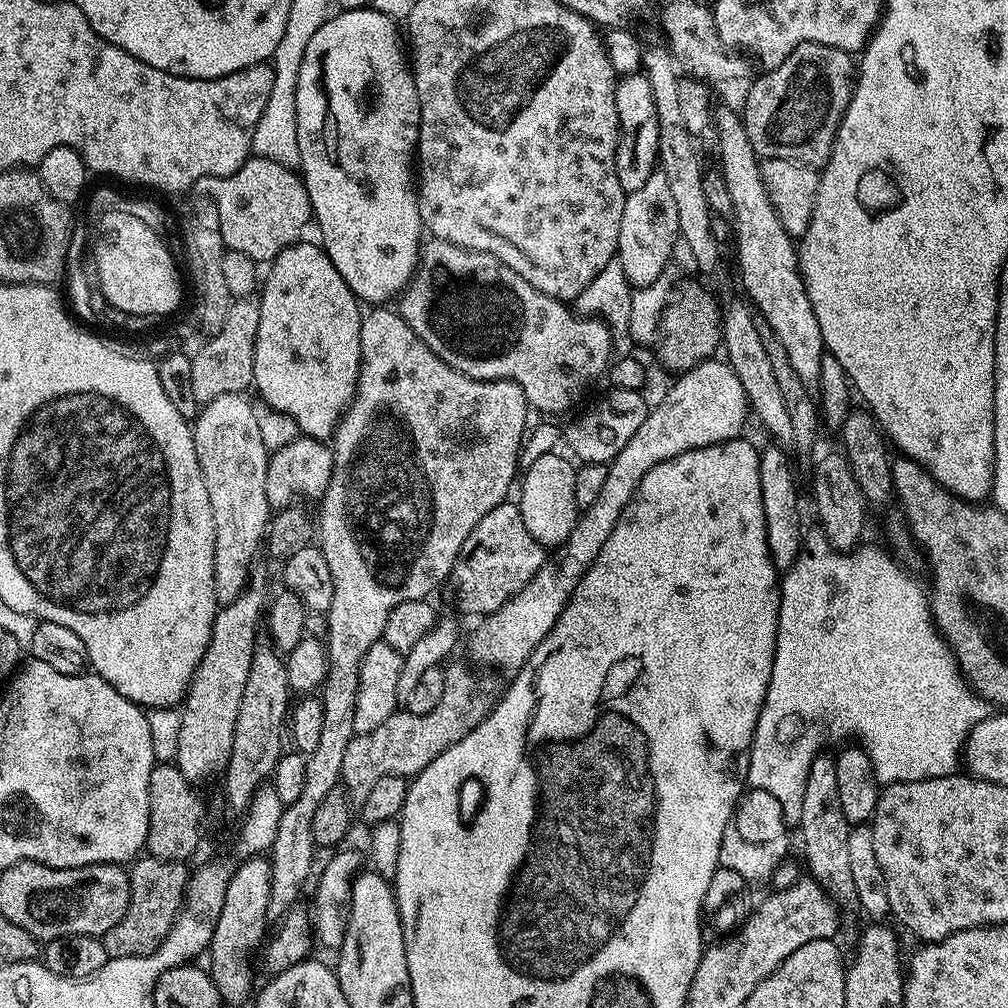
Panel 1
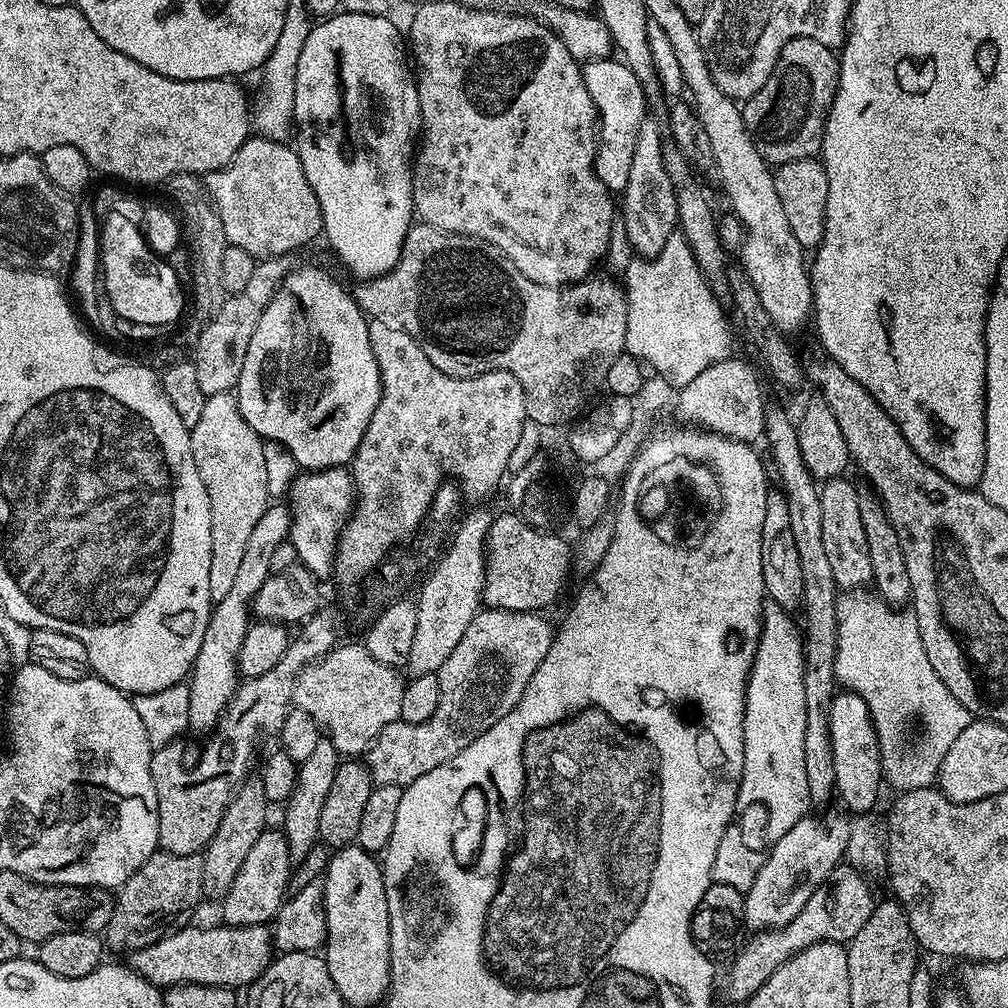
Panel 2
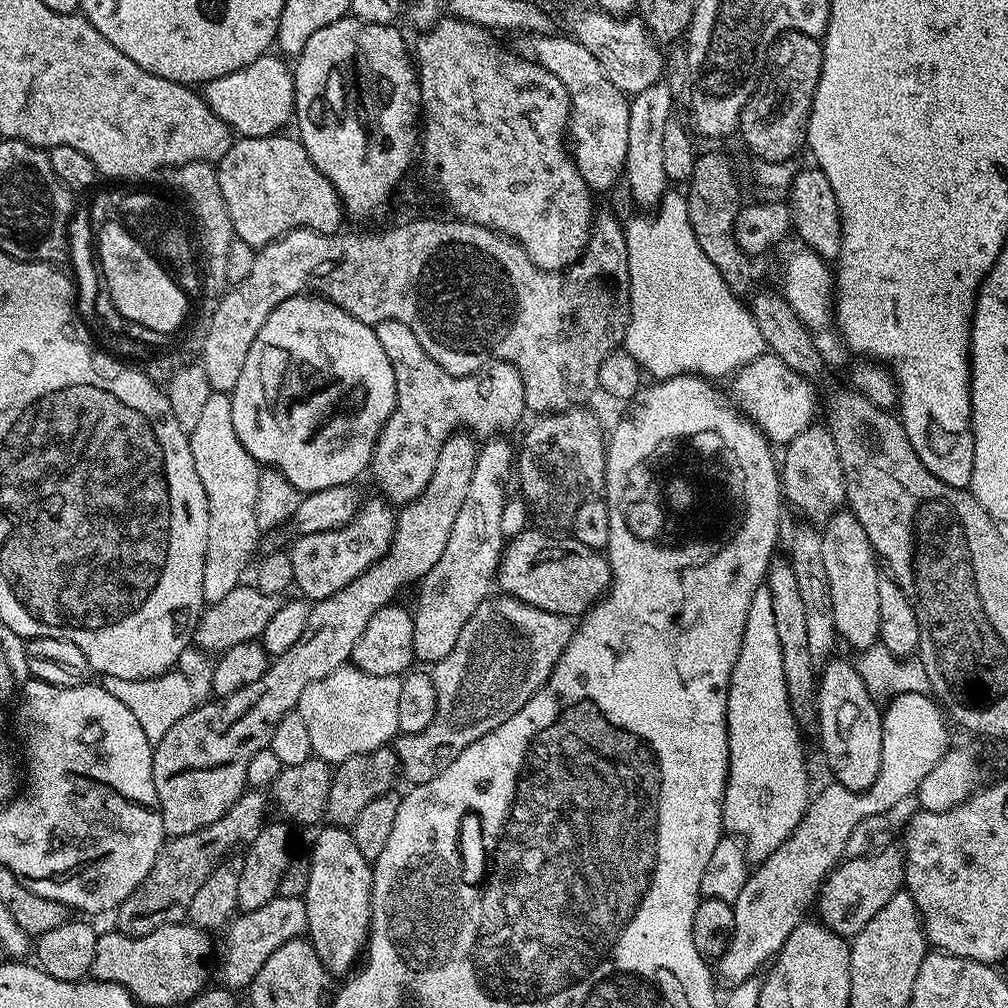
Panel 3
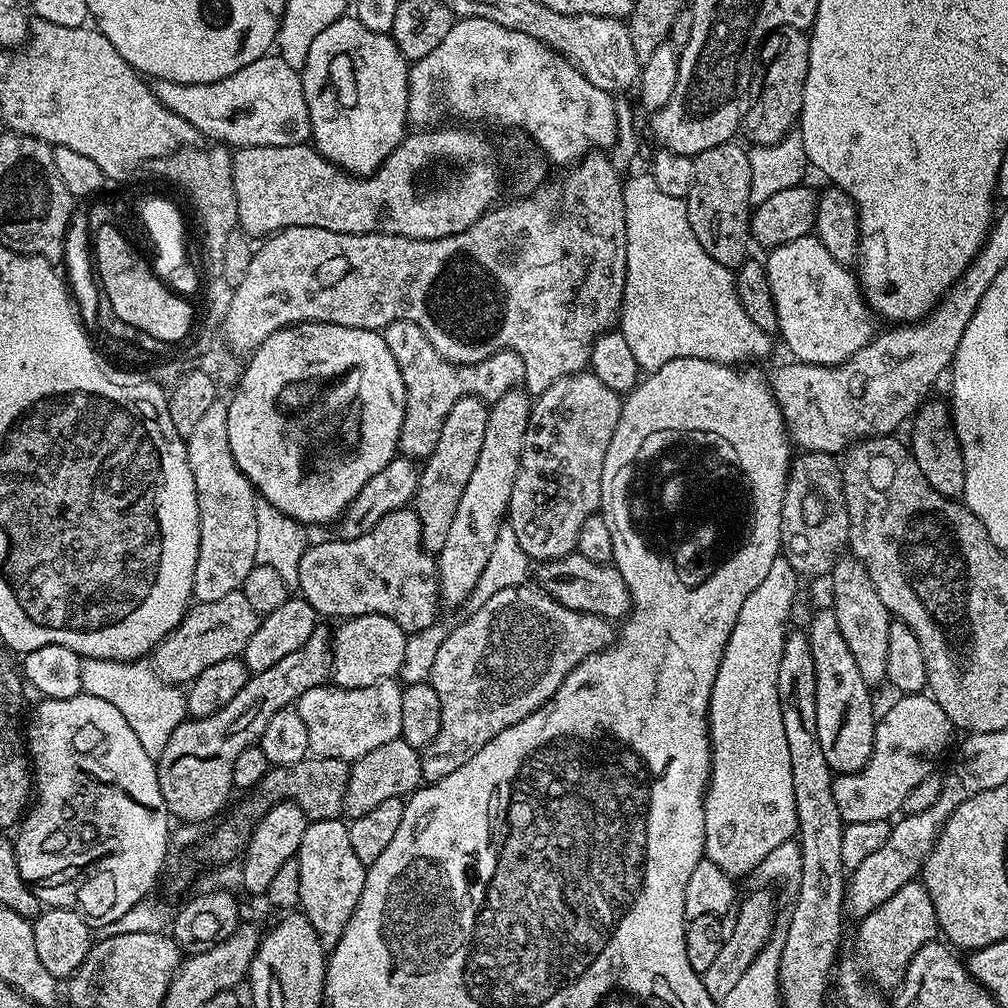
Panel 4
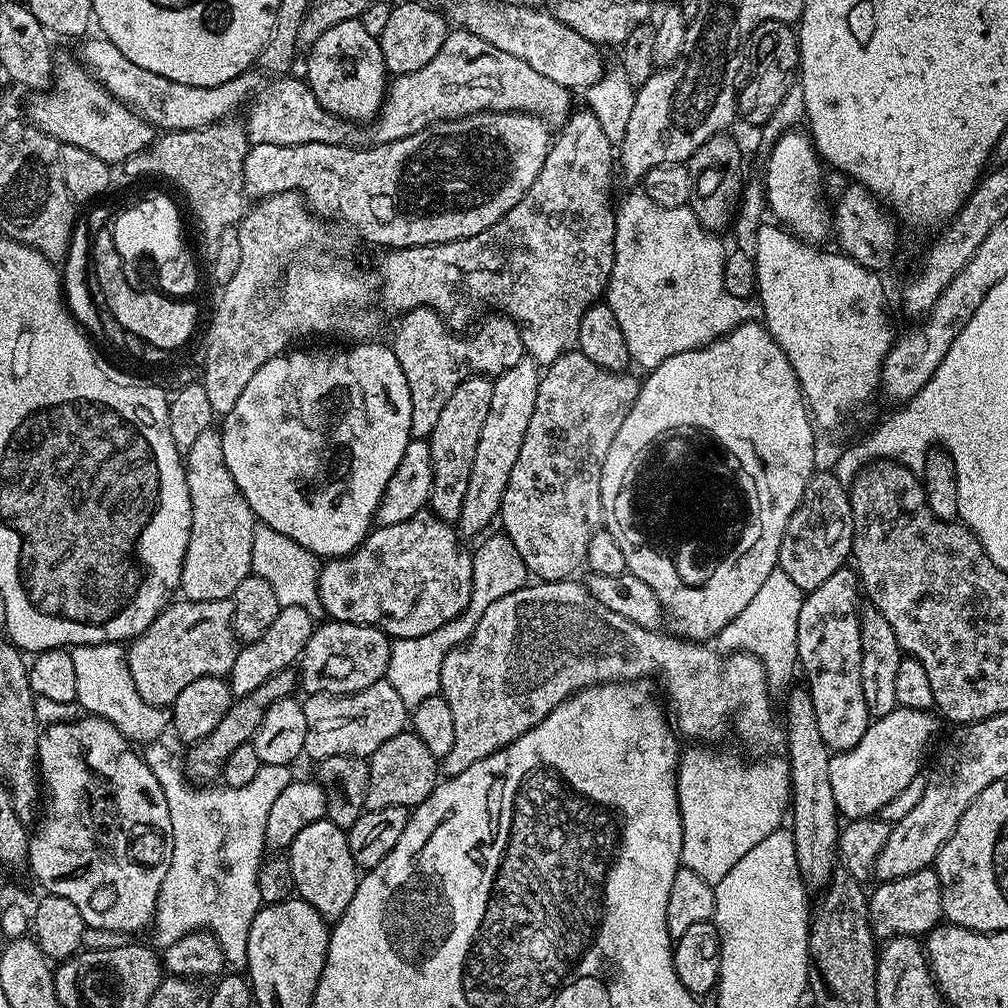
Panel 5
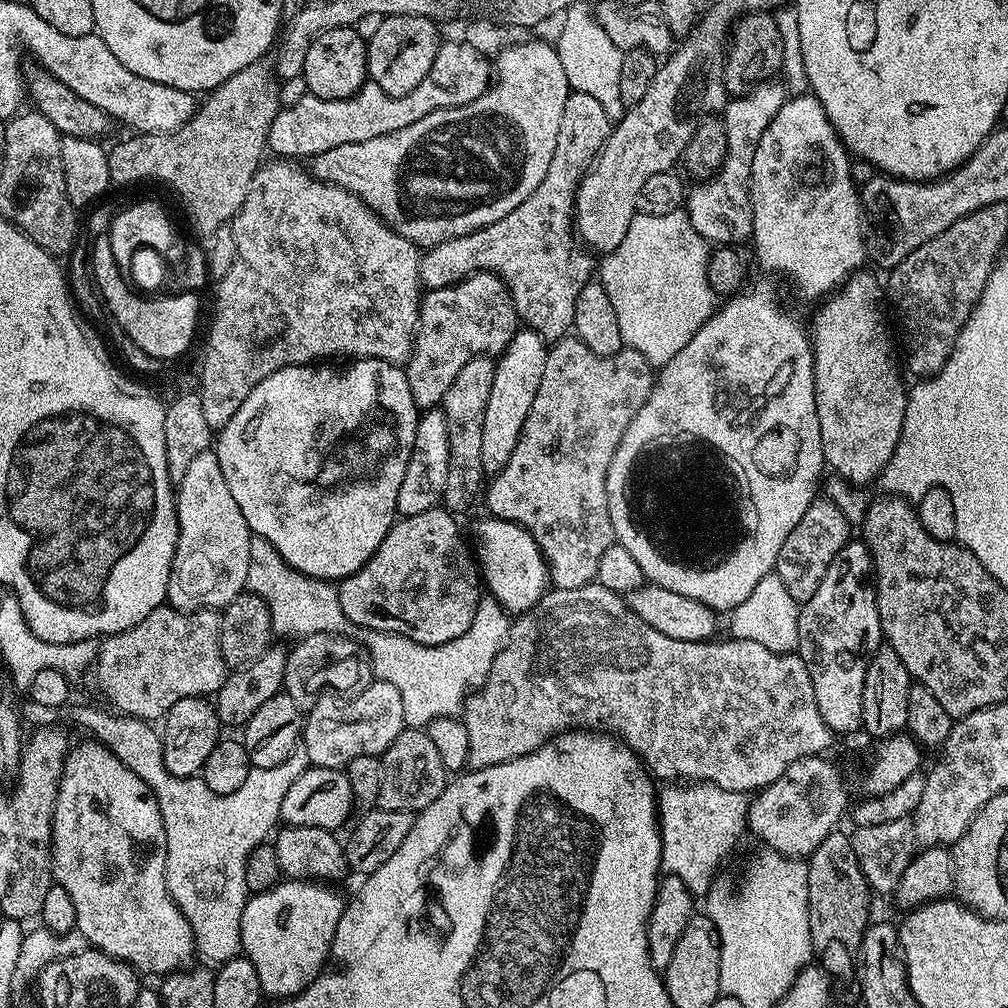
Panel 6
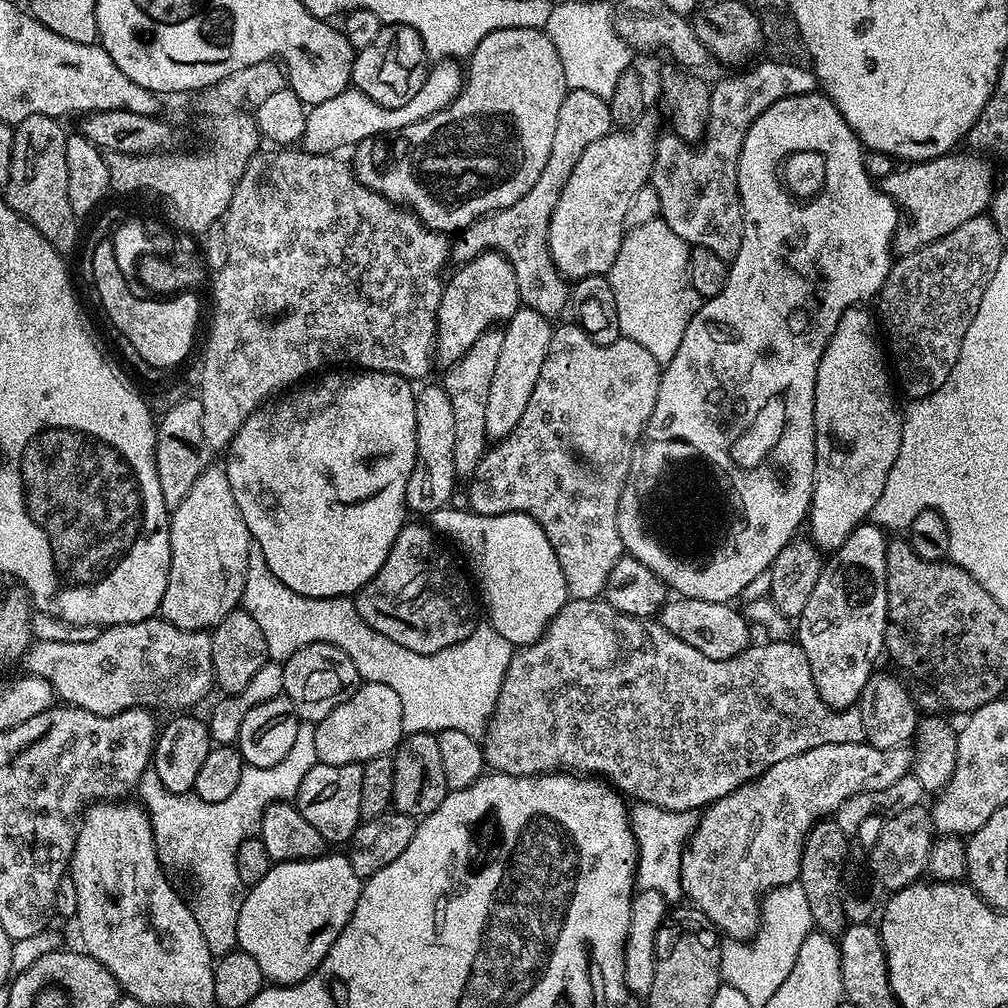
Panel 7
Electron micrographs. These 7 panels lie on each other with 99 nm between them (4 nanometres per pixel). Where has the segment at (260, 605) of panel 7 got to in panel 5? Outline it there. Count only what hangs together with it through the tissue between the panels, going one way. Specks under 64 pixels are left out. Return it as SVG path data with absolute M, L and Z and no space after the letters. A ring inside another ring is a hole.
M257 523L254 530L254 550L250 550L250 558L251 575L266 578L266 582L270 582L281 608L294 606L306 610L306 614L310 614L313 618L324 616L324 607L318 598L321 565L314 553L298 546L294 538L286 538L286 534L278 534L278 530L270 530L270 526ZM503 534L487 536L485 535L479 541L481 544L472 552L470 602L461 616L446 622L446 626L430 634L422 634L418 638L392 640L386 679L390 682L390 686L394 686L394 690L398 690L398 698L402 698L405 709L416 708L418 702L440 692L442 662L446 654L451 648L460 647L472 637L482 614L490 606L490 602L498 602L498 598L523 588L529 583L530 573L522 562L522 554L514 550L514 542L510 542L510 538Z

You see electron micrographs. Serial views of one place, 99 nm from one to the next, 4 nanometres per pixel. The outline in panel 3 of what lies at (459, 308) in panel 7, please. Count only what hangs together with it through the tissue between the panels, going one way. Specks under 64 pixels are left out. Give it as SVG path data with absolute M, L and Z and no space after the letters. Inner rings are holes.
M387 320L374 327L382 350L386 350L386 358L390 358L390 366L394 366L396 405L376 439L370 476L384 491L382 496L387 503L403 506L426 490L442 444L453 432L463 430L476 438L496 438L508 434L504 432L526 416L524 383L513 364L499 362L471 376L455 376L442 370L442 366L422 350L422 342L418 342L410 326Z

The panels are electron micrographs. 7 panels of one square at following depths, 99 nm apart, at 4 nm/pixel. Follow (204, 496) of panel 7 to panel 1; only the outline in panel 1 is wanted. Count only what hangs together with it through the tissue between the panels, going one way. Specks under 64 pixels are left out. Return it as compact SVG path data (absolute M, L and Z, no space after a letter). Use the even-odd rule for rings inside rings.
M238 392L222 394L222 398L214 398L203 405L191 425L202 482L206 482L206 494L210 494L210 510L214 514L214 594L220 606L234 602L234 598L244 591L254 567L252 559L262 552L270 523L270 505L266 498L266 466L270 449L262 442L252 409L253 401L248 398Z

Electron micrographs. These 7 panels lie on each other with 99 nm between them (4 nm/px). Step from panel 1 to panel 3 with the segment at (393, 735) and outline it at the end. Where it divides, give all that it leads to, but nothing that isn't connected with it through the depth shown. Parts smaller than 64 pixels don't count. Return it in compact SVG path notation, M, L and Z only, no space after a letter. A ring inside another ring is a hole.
M489 595L480 603L478 610L474 610L466 626L462 626L462 634L458 634L454 650L450 650L450 654L446 654L446 658L431 669L434 690L438 690L438 710L434 714L434 722L418 734L395 737L396 762L403 779L405 776L412 786L430 782L430 778L442 774L442 770L446 770L446 766L450 766L450 762L454 762L454 758L470 746L470 742L478 742L478 738L490 734L494 726L502 726L510 714L518 714L518 710L522 710L522 706L526 706L526 702L530 702L532 695L550 678L573 631L574 624L569 617L538 610L513 596Z

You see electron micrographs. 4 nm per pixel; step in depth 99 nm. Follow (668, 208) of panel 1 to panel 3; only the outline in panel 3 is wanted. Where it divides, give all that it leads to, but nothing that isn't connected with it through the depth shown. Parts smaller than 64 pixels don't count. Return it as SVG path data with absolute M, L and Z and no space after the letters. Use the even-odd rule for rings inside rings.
M661 82L646 86L646 90L631 97L630 135L626 141L626 162L624 163L623 179L630 182L630 194L633 205L644 210L652 210L664 199L664 193L669 191L670 181L664 168L662 151L662 130L666 130L666 122L673 119L674 101L667 83Z

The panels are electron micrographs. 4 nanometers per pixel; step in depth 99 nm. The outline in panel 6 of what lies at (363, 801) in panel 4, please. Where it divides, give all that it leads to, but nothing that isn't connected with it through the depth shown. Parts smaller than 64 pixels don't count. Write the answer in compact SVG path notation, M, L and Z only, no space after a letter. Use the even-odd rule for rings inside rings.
M407 726L403 728L398 734L398 738L394 738L394 742L390 742L388 749L382 753L380 765L382 766L382 784L379 787L376 802L377 807L386 810L418 813L426 806L430 806L430 802L434 802L434 798L438 798L438 794L442 794L445 784L450 780L450 773L442 766L442 757L438 754L438 749L434 747L434 742L430 742L427 731L422 728Z

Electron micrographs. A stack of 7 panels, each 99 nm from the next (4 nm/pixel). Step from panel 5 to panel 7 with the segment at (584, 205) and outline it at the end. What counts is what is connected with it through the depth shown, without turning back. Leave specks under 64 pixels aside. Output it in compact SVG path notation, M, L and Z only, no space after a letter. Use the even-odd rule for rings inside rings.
M569 90L562 106L558 106L554 146L550 146L550 158L546 158L546 166L542 166L538 182L534 182L534 186L530 186L518 202L478 218L470 227L463 229L451 245L451 259L463 266L483 252L500 252L514 266L523 307L538 310L538 314L549 318L556 318L563 308L565 311L570 304L570 284L554 266L548 249L550 218L554 214L554 206L558 206L562 186L566 186L566 178L570 178L570 170L574 170L574 166L578 166L578 158L582 158L582 150L586 150L590 142L598 142L598 138L608 135L613 128L608 101L598 94L590 94L590 90Z

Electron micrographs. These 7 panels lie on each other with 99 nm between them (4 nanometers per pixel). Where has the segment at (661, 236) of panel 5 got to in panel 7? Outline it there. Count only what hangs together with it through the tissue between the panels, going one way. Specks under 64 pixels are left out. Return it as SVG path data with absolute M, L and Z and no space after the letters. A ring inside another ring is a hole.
M665 220L646 222L624 233L624 241L618 250L618 258L606 274L610 290L614 290L614 302L618 305L618 326L623 339L638 342L661 366L678 354L682 334L690 326L690 318L700 308L702 298L688 277L690 246Z

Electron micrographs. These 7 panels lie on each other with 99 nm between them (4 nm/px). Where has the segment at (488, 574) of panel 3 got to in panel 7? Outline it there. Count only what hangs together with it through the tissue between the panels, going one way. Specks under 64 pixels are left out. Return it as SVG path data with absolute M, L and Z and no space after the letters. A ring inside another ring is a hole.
M521 306L502 328L502 350L494 366L494 378L490 378L490 395L486 397L486 434L489 441L504 440L518 426L530 394L538 386L538 374L542 374L542 362L546 362L546 350L554 324L549 317L538 314L538 310Z

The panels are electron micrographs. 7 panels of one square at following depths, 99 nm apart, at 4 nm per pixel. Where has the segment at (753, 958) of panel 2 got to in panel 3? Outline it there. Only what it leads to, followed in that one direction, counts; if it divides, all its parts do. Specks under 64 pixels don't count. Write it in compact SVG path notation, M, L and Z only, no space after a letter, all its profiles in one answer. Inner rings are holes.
M896 846L838 863L820 886L819 923L845 938L859 934L862 926L866 926L866 922L870 922L870 918L874 918L874 914L878 914L878 910L882 910L882 906L886 906L886 902L890 902L890 898L904 888L904 865L904 853Z

